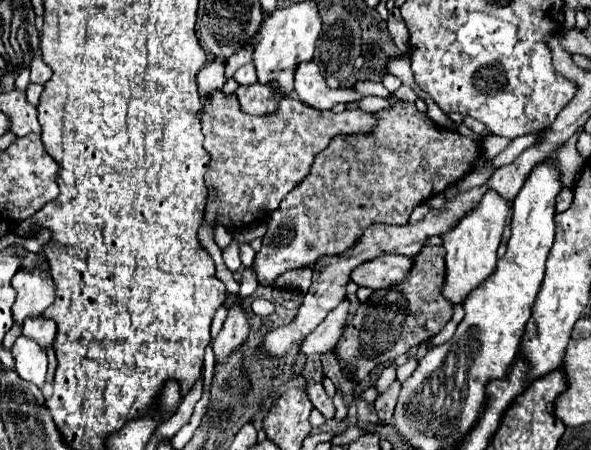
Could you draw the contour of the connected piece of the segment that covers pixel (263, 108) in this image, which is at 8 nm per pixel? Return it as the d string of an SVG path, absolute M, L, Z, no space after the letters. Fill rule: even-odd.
M240 85L236 89L236 95L240 99L242 111L250 113L250 115L270 115L278 111L278 105L284 97L274 97L272 93L274 89L270 89L270 85Z

